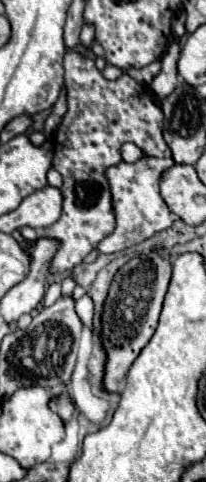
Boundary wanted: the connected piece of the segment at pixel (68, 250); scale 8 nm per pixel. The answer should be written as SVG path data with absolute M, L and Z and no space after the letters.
M71 49L65 53L63 67L67 113L61 119L53 155L53 167L63 175L63 211L59 221L43 231L43 235L51 235L61 241L61 249L51 261L51 273L71 271L89 251L97 249L101 239L113 233L115 215L105 169L121 161L123 143L135 143L149 157L171 157L171 149L163 141L161 133L163 111L149 87L143 87L127 73L109 81L95 67L91 57Z

